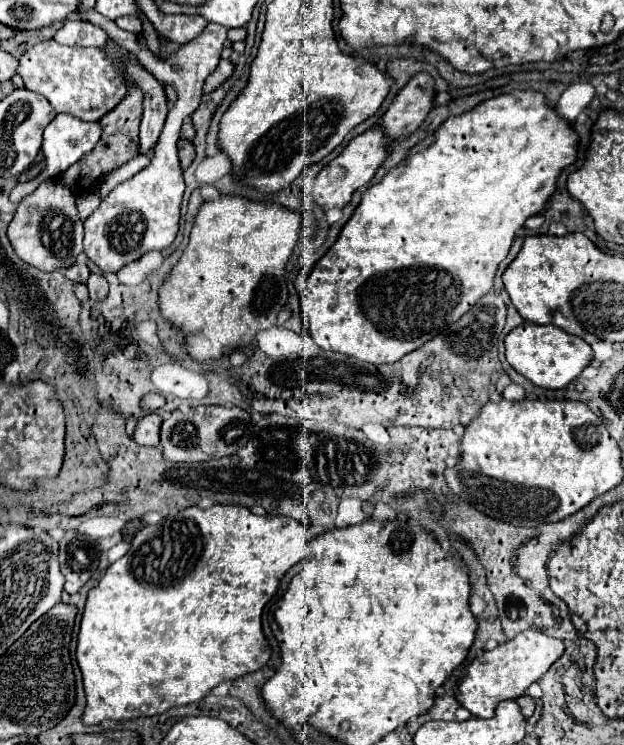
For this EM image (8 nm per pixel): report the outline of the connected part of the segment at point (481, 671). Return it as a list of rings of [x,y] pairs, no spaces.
[[[535,629],[523,631],[515,639],[497,645],[493,651],[485,651],[481,657],[469,663],[467,677],[459,685],[457,701],[467,711],[471,711],[471,715],[489,719],[493,717],[495,707],[501,701],[521,697],[531,683],[539,681],[549,671],[549,667],[563,655],[563,651],[565,651],[563,641],[539,633]]]

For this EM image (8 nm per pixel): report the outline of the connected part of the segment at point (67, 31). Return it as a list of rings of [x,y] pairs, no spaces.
[[[69,19],[55,33],[53,39],[69,47],[105,47],[107,45],[107,33],[103,29],[91,23],[69,23]]]

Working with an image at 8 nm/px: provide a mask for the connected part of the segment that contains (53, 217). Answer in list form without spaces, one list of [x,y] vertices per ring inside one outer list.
[[[53,181],[41,183],[35,193],[27,195],[27,199],[17,205],[7,235],[13,249],[25,263],[41,271],[71,267],[83,251],[83,221],[77,217],[73,191]]]

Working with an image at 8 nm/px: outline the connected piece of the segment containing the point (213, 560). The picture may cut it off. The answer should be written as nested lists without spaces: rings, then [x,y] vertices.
[[[213,505],[211,509],[199,509],[199,507],[187,507],[183,511],[167,515],[157,525],[143,527],[131,541],[129,551],[107,567],[105,575],[101,577],[99,585],[93,587],[87,595],[81,629],[79,629],[79,643],[77,643],[77,663],[83,673],[85,693],[87,693],[87,709],[83,715],[85,725],[97,725],[105,719],[123,721],[123,719],[135,719],[135,717],[151,717],[169,711],[171,707],[197,703],[203,697],[211,693],[213,687],[227,679],[237,679],[247,673],[259,671],[265,667],[265,663],[271,657],[271,647],[263,635],[261,629],[261,611],[267,605],[267,601],[275,595],[281,577],[287,573],[289,567],[299,563],[305,557],[305,545],[309,541],[309,533],[303,527],[303,523],[291,519],[291,517],[271,517],[271,515],[253,515],[249,509],[241,505]]]

